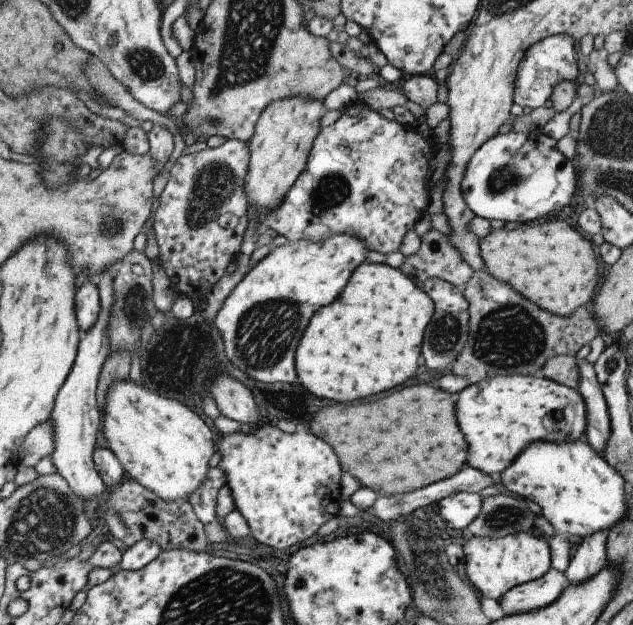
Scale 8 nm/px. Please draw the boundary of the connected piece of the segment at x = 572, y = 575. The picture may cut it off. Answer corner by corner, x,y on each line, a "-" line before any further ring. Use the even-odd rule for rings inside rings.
606,528
588,535
588,537
581,537
574,555
569,559
563,571
568,584
583,582
604,567
604,561
606,561
604,543
607,540
608,532
609,529

